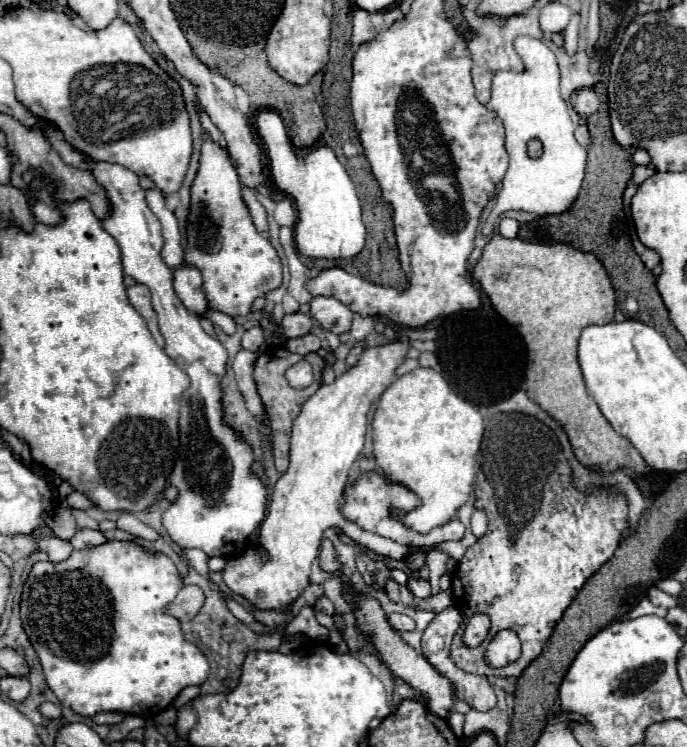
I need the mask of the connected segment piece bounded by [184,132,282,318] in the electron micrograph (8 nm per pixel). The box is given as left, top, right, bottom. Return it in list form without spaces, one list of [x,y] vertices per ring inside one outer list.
[[[208,132],[202,136],[200,166],[190,188],[184,264],[200,270],[210,306],[232,318],[246,316],[258,296],[282,286],[280,256],[270,238],[256,230],[248,206],[242,200],[236,168],[226,150]]]

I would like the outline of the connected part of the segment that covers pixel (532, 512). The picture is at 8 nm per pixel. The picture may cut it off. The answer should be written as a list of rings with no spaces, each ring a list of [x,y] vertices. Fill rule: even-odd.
[[[500,412],[486,420],[486,432],[482,438],[480,450],[480,472],[476,478],[476,502],[474,508],[484,510],[488,518],[486,534],[466,550],[464,558],[458,564],[458,572],[452,578],[452,598],[454,606],[464,614],[464,618],[472,618],[482,612],[492,620],[488,638],[476,646],[468,648],[462,642],[462,628],[456,632],[452,642],[452,660],[458,668],[466,672],[476,672],[484,676],[514,676],[518,678],[522,670],[542,652],[544,642],[550,638],[556,622],[562,618],[564,610],[570,606],[572,598],[580,592],[584,582],[614,554],[622,532],[628,526],[628,500],[620,490],[612,490],[608,494],[606,488],[594,486],[590,494],[584,494],[572,484],[572,466],[566,460],[562,446],[544,422],[530,414],[522,412]],[[510,628],[522,640],[522,656],[516,664],[508,664],[504,668],[486,666],[484,652],[490,644],[490,636],[496,636],[500,630]]]

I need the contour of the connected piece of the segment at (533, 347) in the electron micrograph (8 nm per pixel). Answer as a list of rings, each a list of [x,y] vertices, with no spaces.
[[[496,234],[484,246],[472,278],[480,282],[496,312],[524,338],[528,348],[526,392],[564,426],[576,458],[584,466],[598,464],[606,472],[622,466],[644,472],[646,464],[638,450],[614,432],[594,398],[588,396],[576,358],[582,328],[612,322],[616,310],[612,278],[602,262],[592,252],[582,252],[570,244],[532,244]]]

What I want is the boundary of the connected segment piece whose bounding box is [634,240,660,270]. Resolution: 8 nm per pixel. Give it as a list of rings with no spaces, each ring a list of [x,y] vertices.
[[[634,240],[634,248],[636,248],[636,254],[642,258],[642,262],[646,264],[648,270],[654,270],[660,262],[660,256],[654,252],[654,250],[648,250],[644,244],[640,244],[638,240]]]

